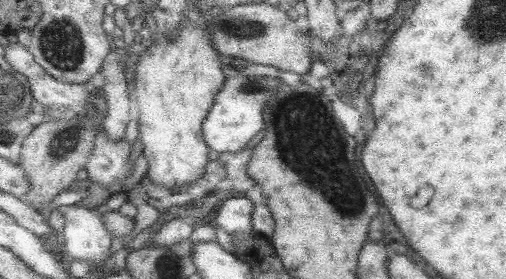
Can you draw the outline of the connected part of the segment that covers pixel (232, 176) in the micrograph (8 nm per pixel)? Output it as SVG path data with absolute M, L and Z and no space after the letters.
M249 148L249 150L243 150L243 152L237 152L237 154L219 154L219 162L225 166L227 170L227 180L225 184L233 184L233 188L237 192L247 192L251 188L257 186L257 182L249 176L247 172L247 166L251 162L251 154L253 154L255 148Z

